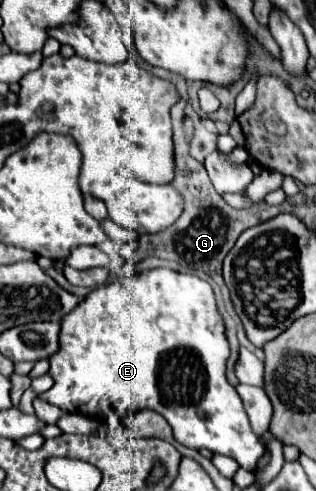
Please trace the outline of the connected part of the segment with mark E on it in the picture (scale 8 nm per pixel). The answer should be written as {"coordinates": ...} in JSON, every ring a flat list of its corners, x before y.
{"coordinates":[[151,269,135,277,119,279,93,289,65,319,61,319,61,349,49,357,53,387,39,397,79,415,99,415,107,407,127,417,139,409,161,413,173,429,175,439,191,449,209,449,235,459,247,471,255,471,265,451,259,435,249,427,247,413,233,385,227,383,225,363,229,345,225,325,215,307,213,289,197,275,171,269]]}

